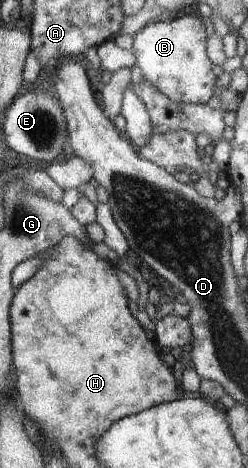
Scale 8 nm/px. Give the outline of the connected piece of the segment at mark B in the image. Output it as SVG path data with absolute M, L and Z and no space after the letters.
M184 16L171 22L148 23L134 36L133 47L136 66L142 70L143 78L153 84L164 96L178 103L206 105L213 93L217 77L212 71L212 61L207 55L207 35L205 24L196 16Z

